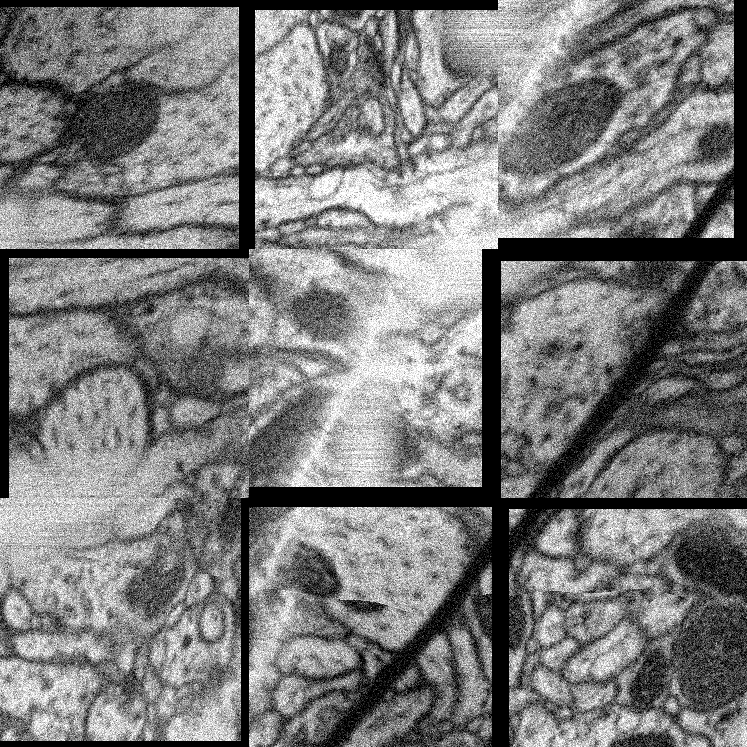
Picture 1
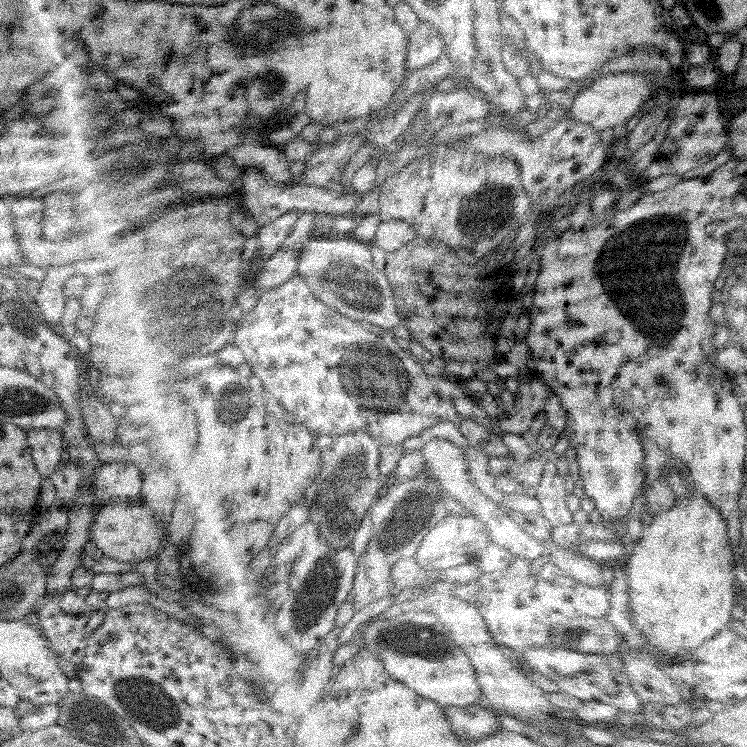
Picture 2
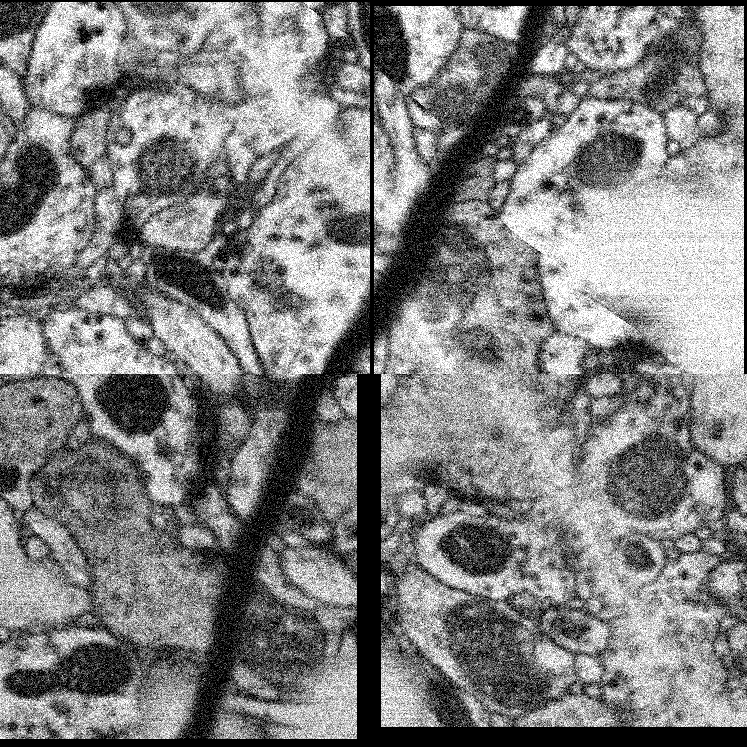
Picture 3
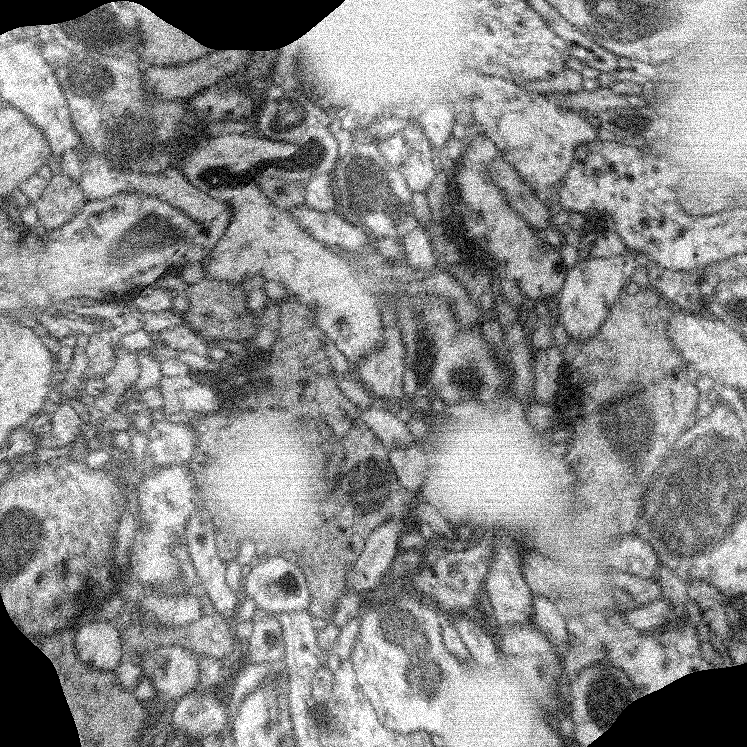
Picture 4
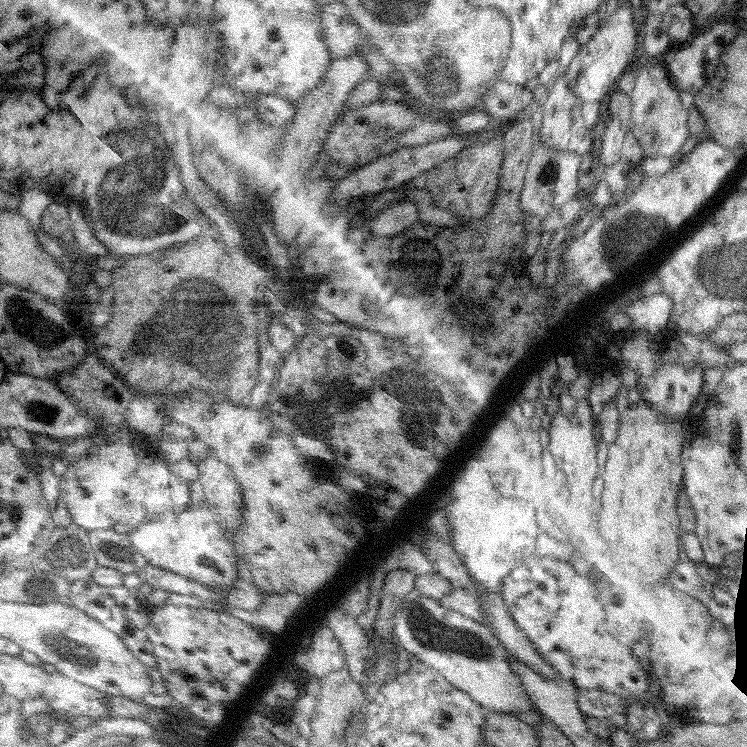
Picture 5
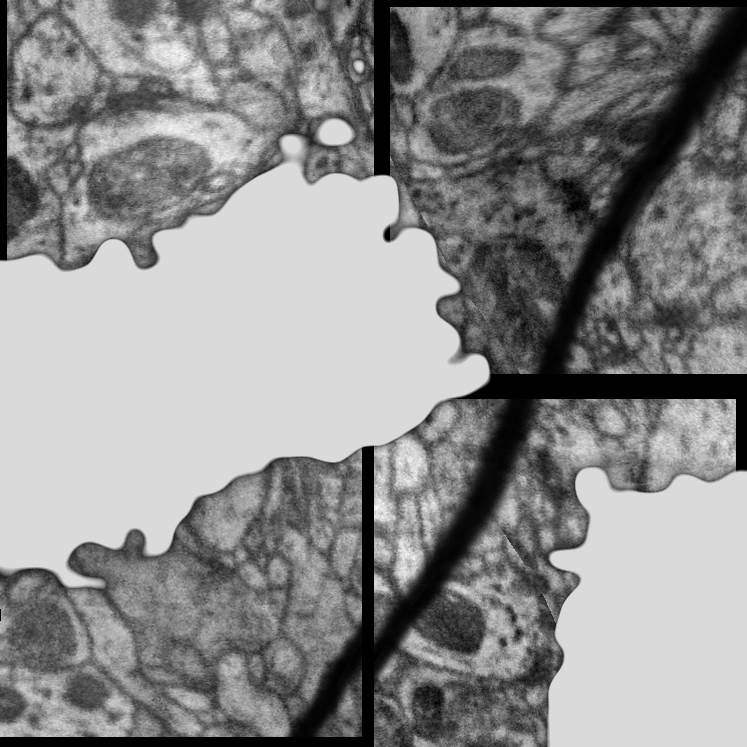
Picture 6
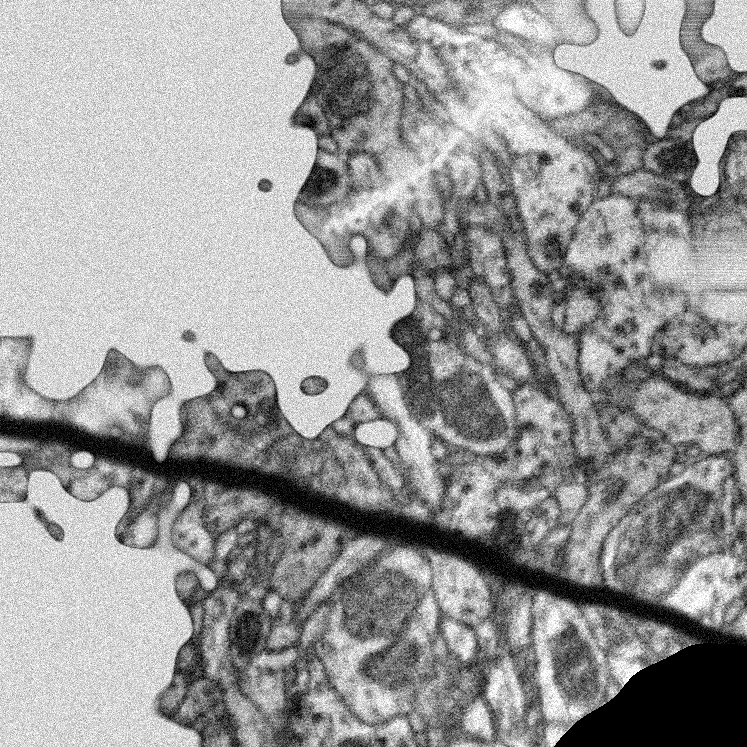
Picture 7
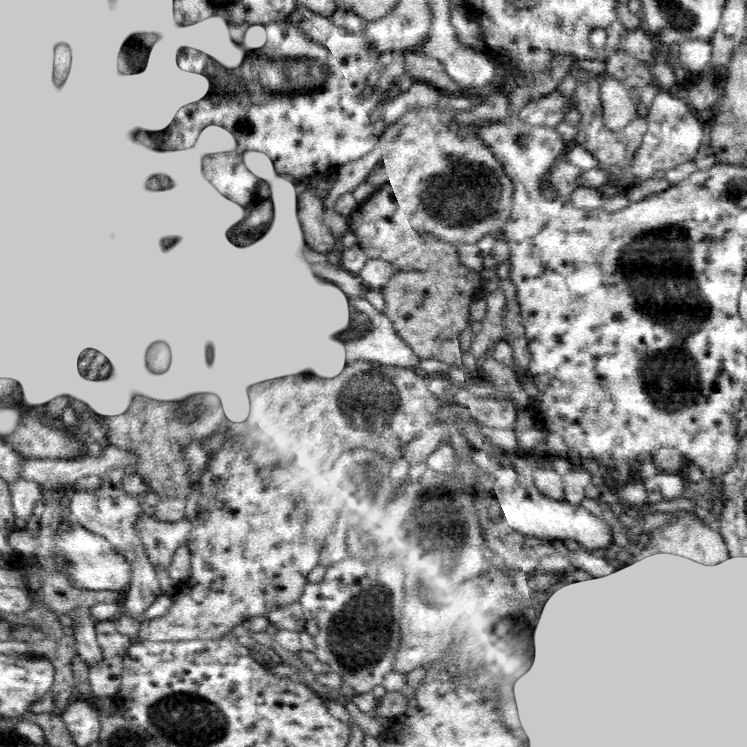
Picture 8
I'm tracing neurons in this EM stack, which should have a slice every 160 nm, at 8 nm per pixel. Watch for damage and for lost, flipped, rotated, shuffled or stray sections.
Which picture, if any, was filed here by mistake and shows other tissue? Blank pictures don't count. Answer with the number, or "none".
1

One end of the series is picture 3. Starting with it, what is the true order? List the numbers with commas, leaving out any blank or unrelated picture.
3, 6, 7, 4, 5, 2, 8

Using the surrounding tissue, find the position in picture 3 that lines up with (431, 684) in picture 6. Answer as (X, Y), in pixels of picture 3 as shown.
(451, 618)

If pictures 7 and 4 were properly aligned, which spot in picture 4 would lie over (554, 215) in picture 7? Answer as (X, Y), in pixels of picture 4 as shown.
(541, 174)

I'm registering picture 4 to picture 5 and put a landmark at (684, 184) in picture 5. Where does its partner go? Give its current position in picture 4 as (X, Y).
(139, 626)

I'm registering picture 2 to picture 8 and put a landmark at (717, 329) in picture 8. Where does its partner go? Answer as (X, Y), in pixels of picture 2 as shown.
(701, 341)

